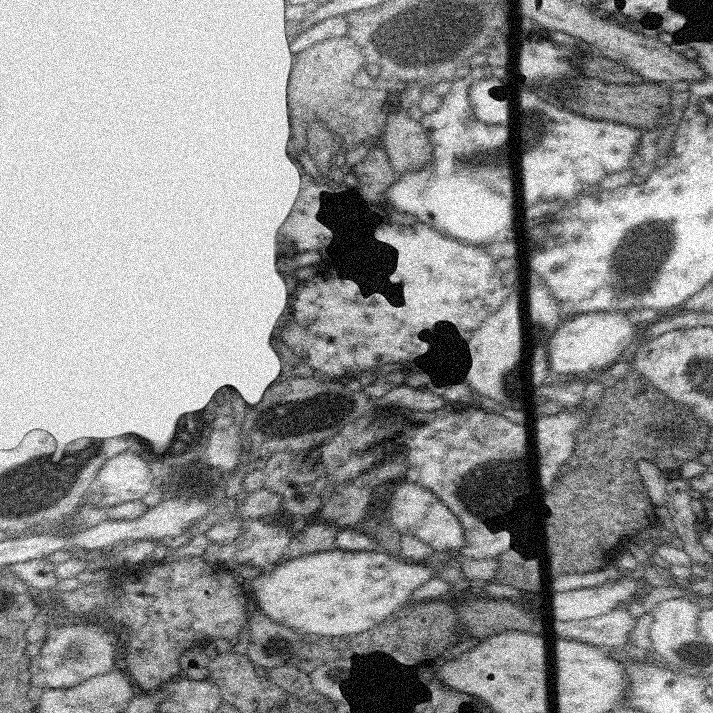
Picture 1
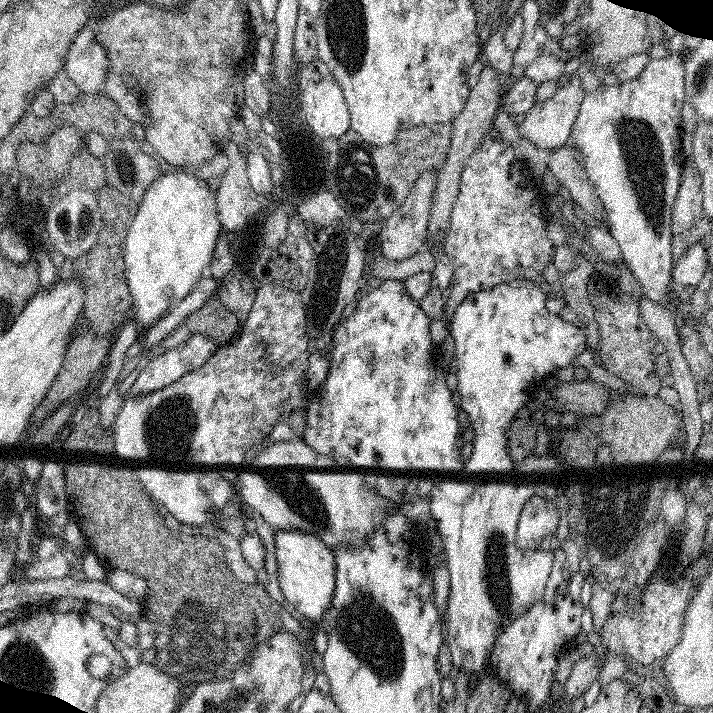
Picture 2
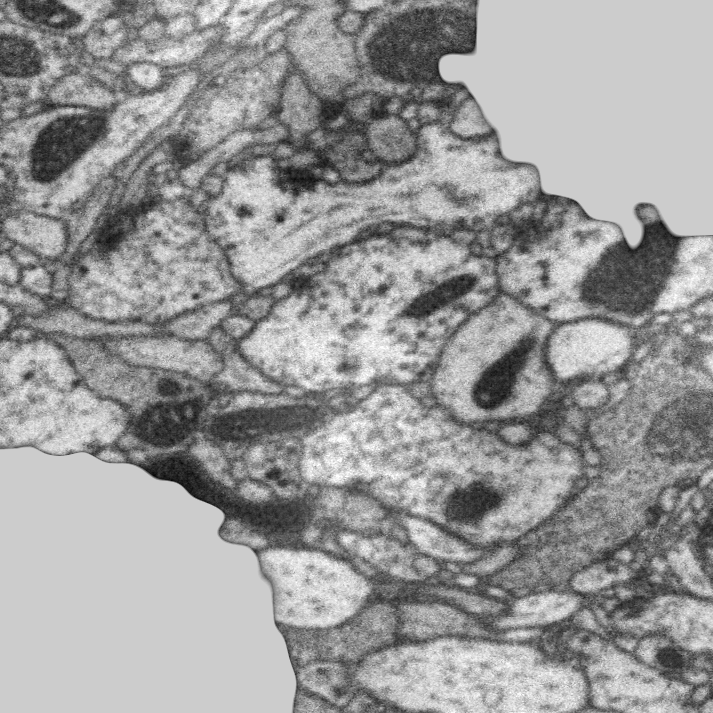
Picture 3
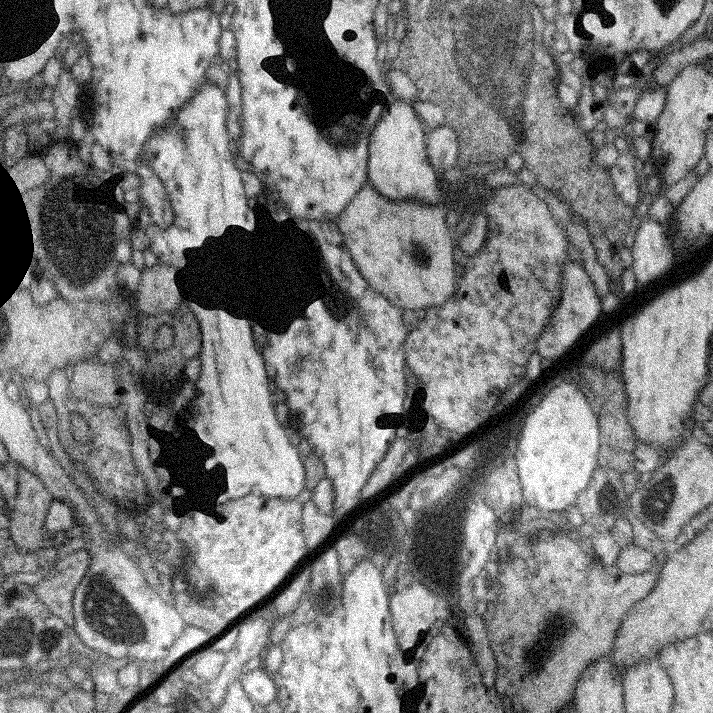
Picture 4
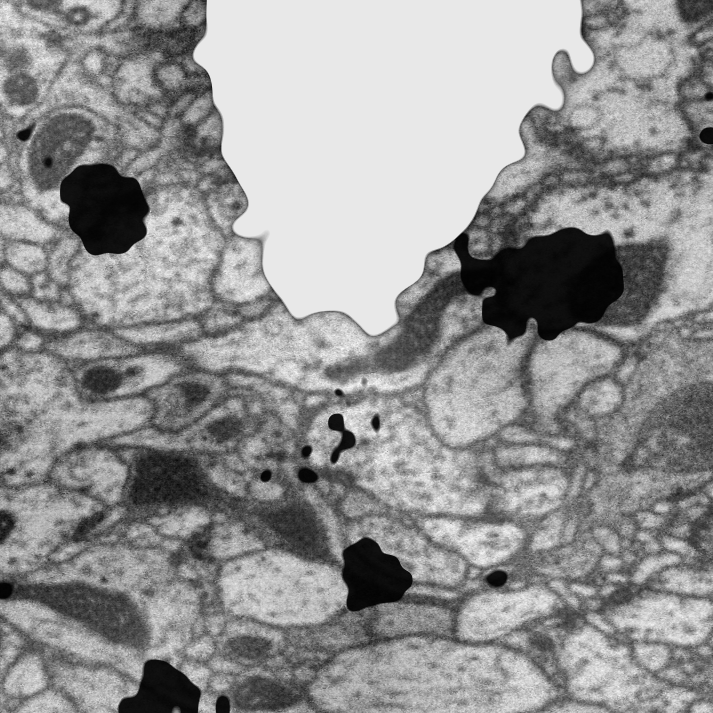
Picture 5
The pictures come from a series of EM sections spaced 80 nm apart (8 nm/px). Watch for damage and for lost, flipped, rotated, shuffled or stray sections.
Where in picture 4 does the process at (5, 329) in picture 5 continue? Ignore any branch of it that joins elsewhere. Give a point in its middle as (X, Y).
(258, 687)

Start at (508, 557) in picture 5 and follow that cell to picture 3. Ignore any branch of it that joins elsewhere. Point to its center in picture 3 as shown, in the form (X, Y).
(433, 542)

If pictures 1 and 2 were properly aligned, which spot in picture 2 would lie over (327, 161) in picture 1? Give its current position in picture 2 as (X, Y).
(542, 395)

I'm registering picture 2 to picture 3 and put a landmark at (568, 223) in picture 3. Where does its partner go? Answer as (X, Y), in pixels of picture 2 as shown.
(421, 578)

